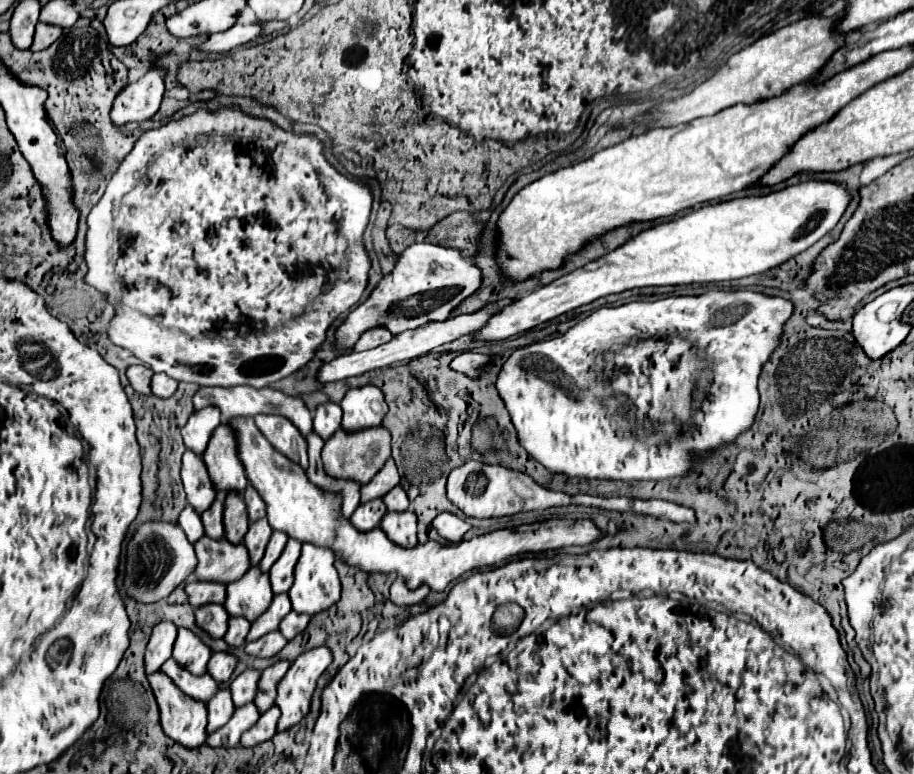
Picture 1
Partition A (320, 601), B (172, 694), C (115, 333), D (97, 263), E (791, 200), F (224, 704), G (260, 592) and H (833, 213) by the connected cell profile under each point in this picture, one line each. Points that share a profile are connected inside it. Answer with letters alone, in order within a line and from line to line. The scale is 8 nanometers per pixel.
A
B
C D
E H
F
G

